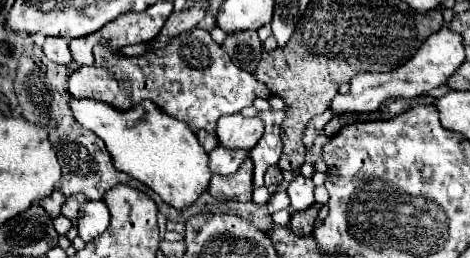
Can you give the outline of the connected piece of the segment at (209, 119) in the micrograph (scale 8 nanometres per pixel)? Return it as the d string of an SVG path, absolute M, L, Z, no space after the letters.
M202 28L184 32L176 38L172 38L166 48L150 50L136 58L118 56L116 50L112 50L110 46L102 46L102 44L94 48L94 56L96 56L96 62L92 66L78 68L68 80L68 92L74 98L94 98L94 100L106 102L118 110L130 110L132 106L140 104L142 100L150 100L166 114L186 122L192 132L198 132L198 130L214 132L220 116L236 114L242 108L252 106L252 102L258 96L258 88L260 88L260 82L246 70L234 66L232 60L224 54L224 50L212 40L210 32L202 30Z

